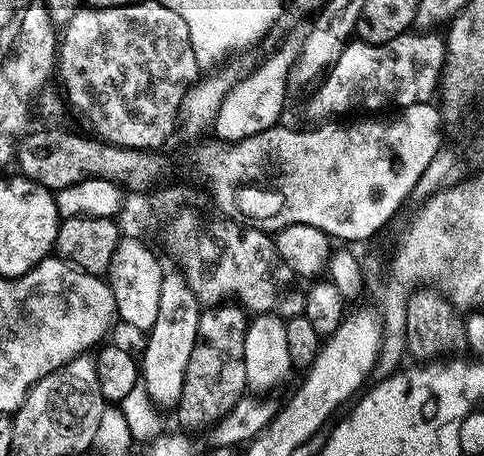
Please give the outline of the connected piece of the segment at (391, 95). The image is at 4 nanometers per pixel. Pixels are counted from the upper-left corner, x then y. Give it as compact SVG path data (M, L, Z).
M408 32L385 44L358 40L347 42L339 58L318 83L320 86L315 95L308 100L308 116L319 118L315 120L331 120L336 116L350 115L347 114L350 110L375 112L378 106L402 108L431 102L436 97L444 63L445 42L437 35L435 32Z

